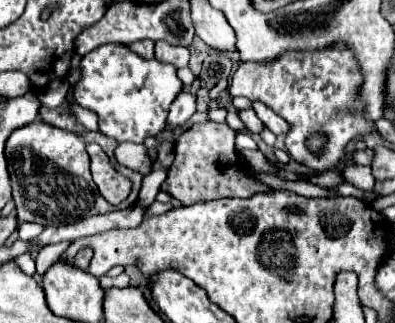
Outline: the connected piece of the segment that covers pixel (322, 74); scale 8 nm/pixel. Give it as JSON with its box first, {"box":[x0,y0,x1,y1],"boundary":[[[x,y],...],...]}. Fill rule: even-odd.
{"box":[227,44,375,172],"boundary":[[[331,44],[319,50],[289,50],[279,54],[277,58],[269,60],[269,62],[241,62],[237,72],[233,74],[227,92],[231,98],[235,96],[245,96],[249,100],[257,100],[263,102],[265,106],[269,106],[275,114],[279,114],[281,118],[285,118],[291,126],[291,130],[287,132],[287,142],[285,148],[287,152],[303,166],[315,170],[315,172],[325,172],[325,170],[333,170],[339,166],[345,166],[345,148],[353,138],[359,138],[367,132],[375,130],[375,122],[363,116],[365,110],[365,100],[361,96],[361,84],[363,84],[363,72],[361,66],[355,58],[355,54],[345,46],[345,44]],[[323,132],[327,136],[327,146],[325,146],[325,154],[321,154],[319,158],[313,156],[307,148],[305,148],[305,140],[311,134]]]}

